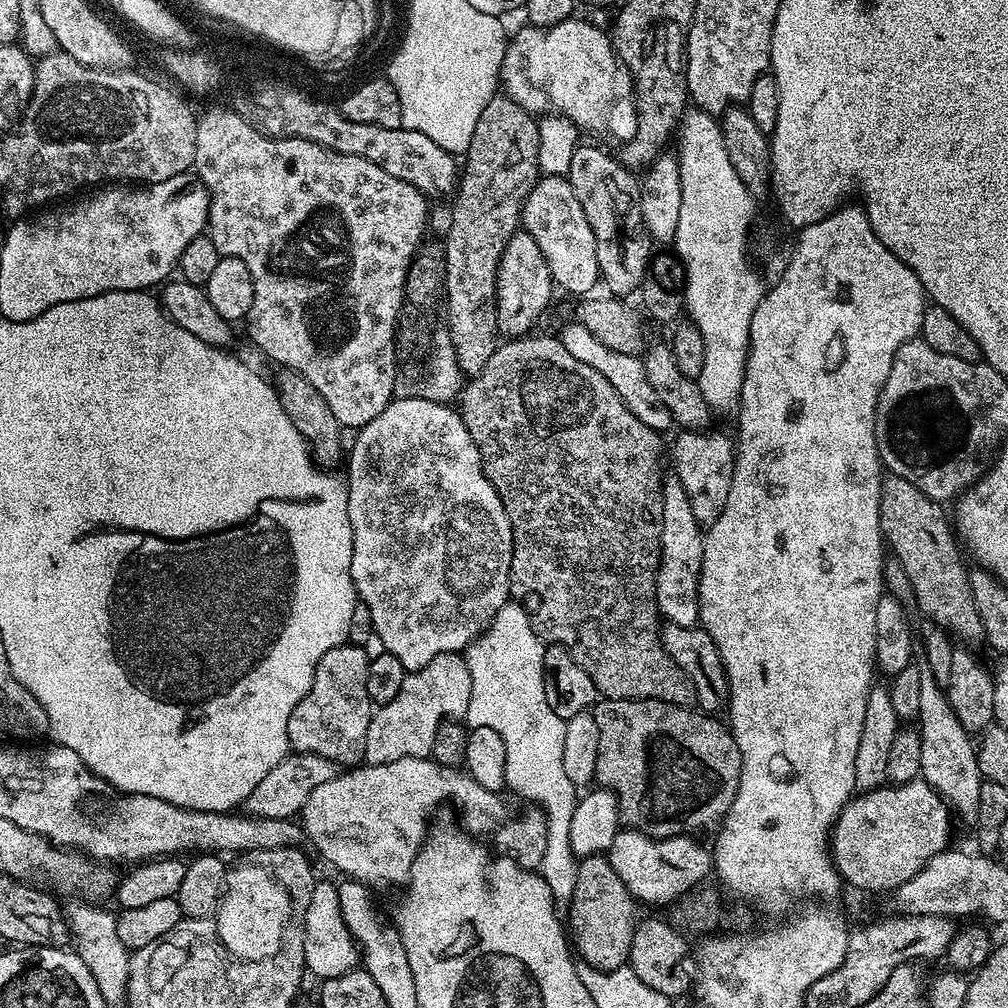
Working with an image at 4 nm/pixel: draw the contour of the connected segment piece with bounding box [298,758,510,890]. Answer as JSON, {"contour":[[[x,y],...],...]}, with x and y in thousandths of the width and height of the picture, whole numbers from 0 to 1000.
{"contour":[[[399,752],[395,756],[346,761],[327,772],[327,776],[319,776],[319,780],[313,781],[312,788],[304,792],[301,804],[296,807],[296,813],[308,837],[310,833],[311,839],[335,864],[341,865],[337,867],[356,873],[358,877],[363,877],[370,883],[376,883],[385,881],[388,877],[404,878],[411,851],[416,847],[417,840],[425,829],[425,809],[436,798],[440,798],[443,794],[452,798],[453,804],[456,805],[455,813],[465,826],[487,826],[506,810],[498,791],[496,786],[487,786],[482,784],[482,780],[474,780],[470,771],[456,762],[443,762],[428,752]]]}

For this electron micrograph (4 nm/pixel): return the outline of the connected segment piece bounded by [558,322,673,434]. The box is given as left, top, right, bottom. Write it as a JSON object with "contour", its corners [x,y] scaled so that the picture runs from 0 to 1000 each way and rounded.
{"contour":[[[566,320],[554,329],[554,336],[558,339],[558,343],[562,343],[562,347],[565,347],[565,351],[569,351],[569,355],[573,355],[573,359],[581,359],[581,363],[585,363],[585,367],[593,367],[593,371],[597,371],[597,375],[601,375],[601,379],[605,379],[605,383],[609,383],[613,395],[617,395],[617,399],[621,399],[621,403],[631,412],[633,419],[645,423],[653,430],[662,430],[662,425],[668,424],[667,412],[665,407],[661,407],[661,403],[657,403],[657,395],[653,395],[653,391],[649,391],[649,383],[645,383],[645,379],[641,379],[638,356],[634,352],[613,351],[613,347],[605,347],[601,343],[597,343],[597,339],[593,339],[589,335],[589,331],[585,331],[585,327],[581,327],[578,321]]]}

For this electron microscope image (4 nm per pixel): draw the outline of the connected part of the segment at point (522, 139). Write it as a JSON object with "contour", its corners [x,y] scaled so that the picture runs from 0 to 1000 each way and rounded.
{"contour":[[[493,93],[488,96],[482,109],[478,109],[478,117],[474,117],[474,125],[470,125],[470,137],[466,137],[466,145],[458,159],[454,186],[447,199],[449,200],[448,219],[444,222],[444,235],[440,238],[440,246],[438,245],[440,255],[438,294],[441,299],[444,297],[444,322],[442,322],[444,337],[448,340],[457,370],[464,375],[478,368],[482,359],[486,359],[486,351],[490,351],[494,343],[492,269],[502,240],[517,225],[516,209],[520,206],[522,196],[538,174],[534,161],[534,143],[533,116],[518,105],[514,105],[514,101],[510,101],[506,96]]]}

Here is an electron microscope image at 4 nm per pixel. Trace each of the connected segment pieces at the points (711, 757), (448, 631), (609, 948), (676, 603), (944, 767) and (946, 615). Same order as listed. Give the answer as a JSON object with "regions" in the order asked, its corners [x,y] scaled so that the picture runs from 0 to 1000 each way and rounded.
{"regions":[[[[602,692],[592,693],[589,709],[593,716],[593,760],[590,777],[611,789],[611,795],[615,801],[615,816],[619,821],[628,821],[631,825],[646,829],[648,833],[660,833],[666,829],[694,827],[697,821],[702,821],[705,817],[713,818],[717,814],[732,788],[732,776],[736,768],[736,748],[732,744],[732,736],[726,731],[725,721],[717,713],[656,694],[605,694]]],[[[416,391],[390,396],[388,401],[371,415],[371,419],[363,419],[352,430],[353,438],[348,438],[343,448],[343,460],[345,456],[345,509],[347,510],[347,526],[351,546],[347,558],[347,569],[353,582],[353,590],[356,598],[367,605],[369,614],[369,626],[372,634],[377,635],[377,643],[382,647],[391,649],[395,657],[399,657],[402,668],[419,665],[435,649],[446,649],[447,647],[459,648],[469,635],[475,633],[476,628],[483,623],[484,618],[498,605],[500,599],[505,598],[506,588],[504,574],[506,573],[506,558],[508,557],[508,523],[506,514],[500,505],[500,499],[494,494],[490,482],[482,474],[480,463],[476,457],[474,446],[466,435],[466,431],[460,422],[460,416],[456,414],[451,404],[435,397],[422,397]]],[[[602,848],[578,850],[573,859],[569,891],[562,902],[562,917],[570,947],[598,964],[620,959],[633,916],[631,901],[632,894],[628,893],[625,883],[617,879],[617,871],[613,871],[609,859],[605,859]]],[[[669,470],[658,473],[657,518],[655,519],[655,561],[651,566],[651,601],[662,618],[691,622],[694,614],[694,566],[698,549],[698,528],[685,506],[685,496],[677,486],[677,478]]],[[[921,662],[913,663],[913,686],[909,714],[915,736],[915,760],[913,770],[937,794],[947,809],[960,815],[967,814],[970,804],[970,784],[972,783],[972,761],[968,751],[969,739],[965,731],[950,716],[940,695],[940,688],[927,673]]],[[[881,470],[873,477],[873,529],[884,551],[899,565],[899,573],[903,573],[904,594],[929,618],[930,624],[939,625],[957,640],[968,641],[964,639],[971,640],[976,634],[974,613],[970,613],[966,589],[962,589],[961,564],[952,557],[954,544],[949,529],[937,504],[934,497],[924,496],[899,474]]]]}

